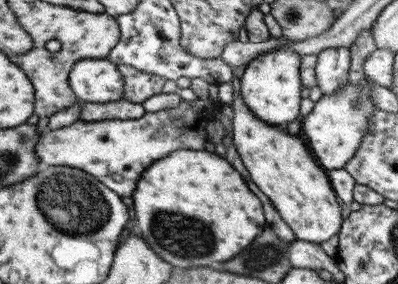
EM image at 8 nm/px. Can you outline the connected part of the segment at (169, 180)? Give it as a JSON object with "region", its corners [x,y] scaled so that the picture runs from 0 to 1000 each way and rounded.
{"region":[[[447,528],[422,556],[387,570],[357,613],[347,662],[332,680],[342,782],[357,810],[357,838],[367,859],[422,930],[447,944],[482,944],[482,937],[528,937],[538,923],[568,923],[608,887],[638,838],[668,803],[668,775],[658,754],[653,704],[623,669],[608,620],[553,549],[513,535],[513,528]]]}

